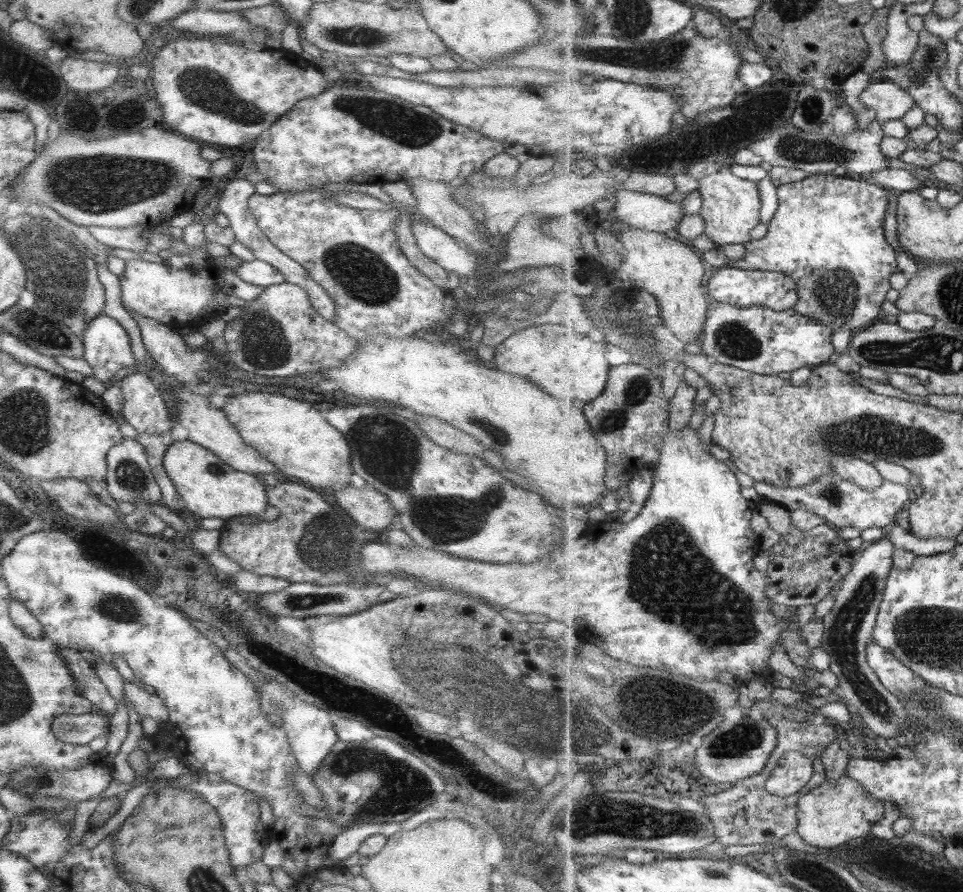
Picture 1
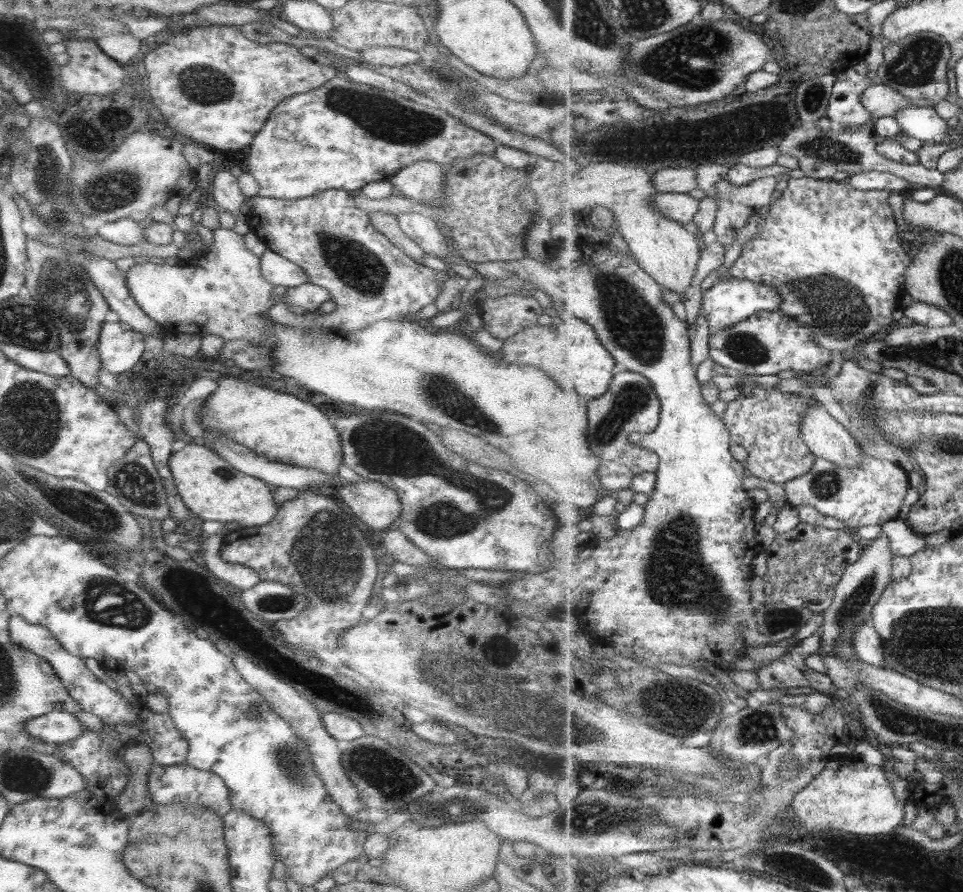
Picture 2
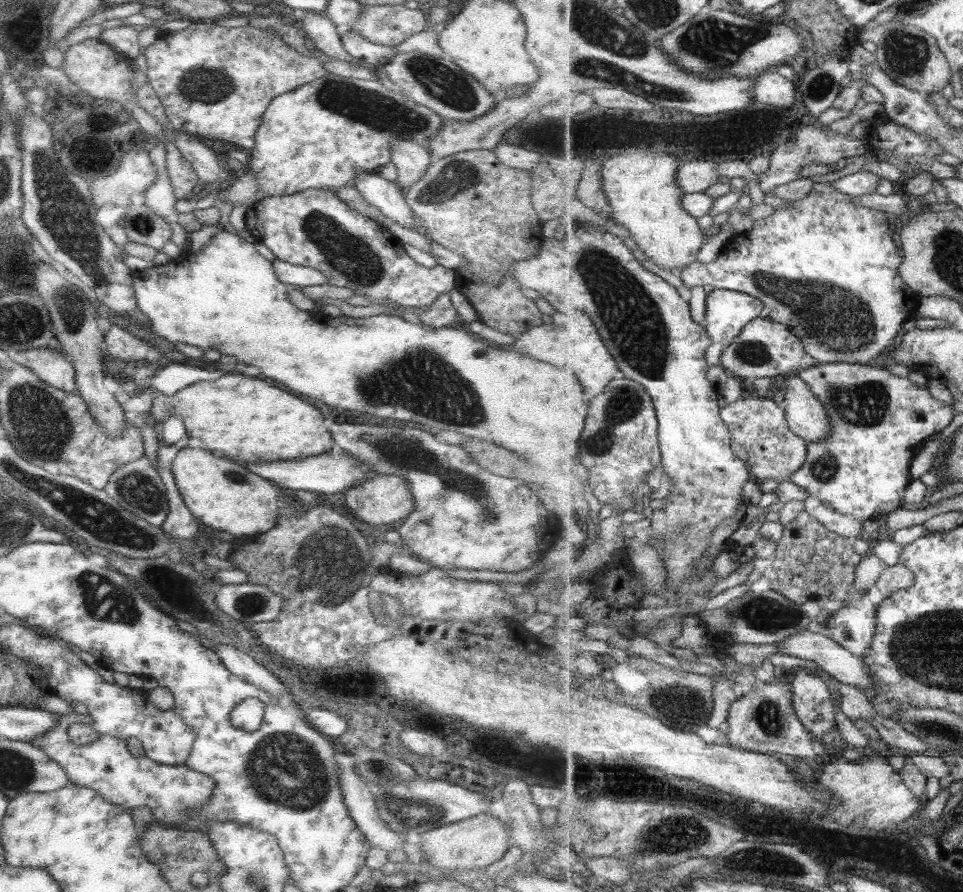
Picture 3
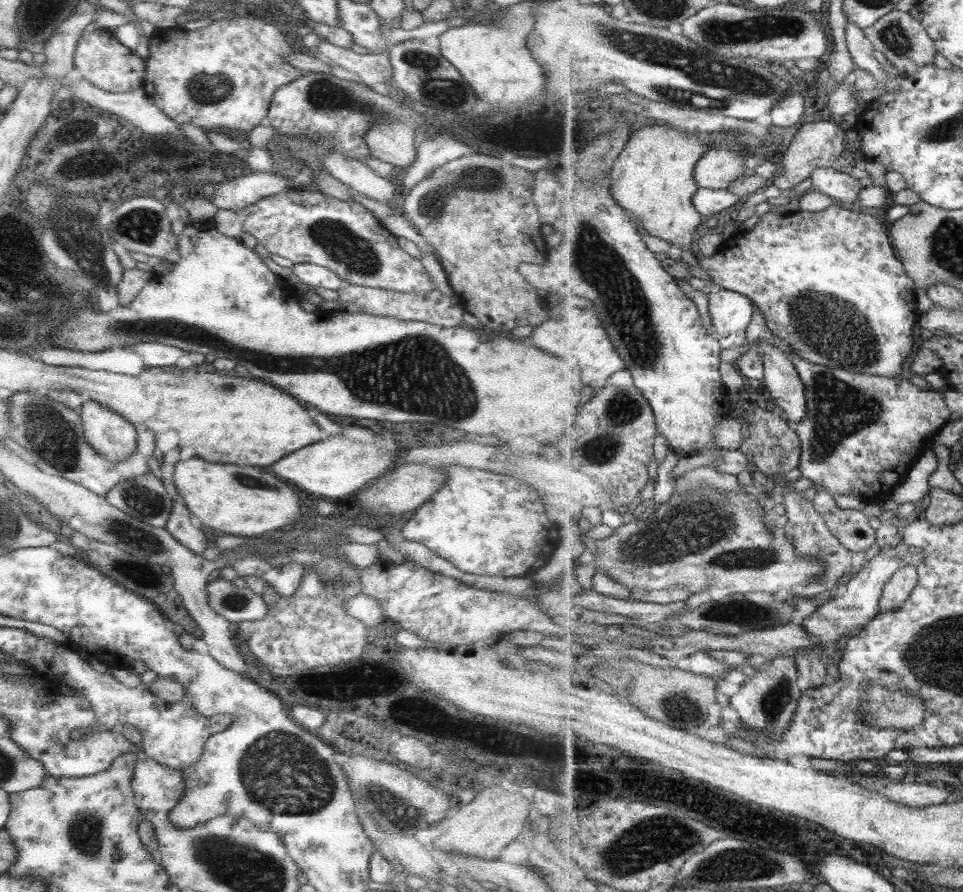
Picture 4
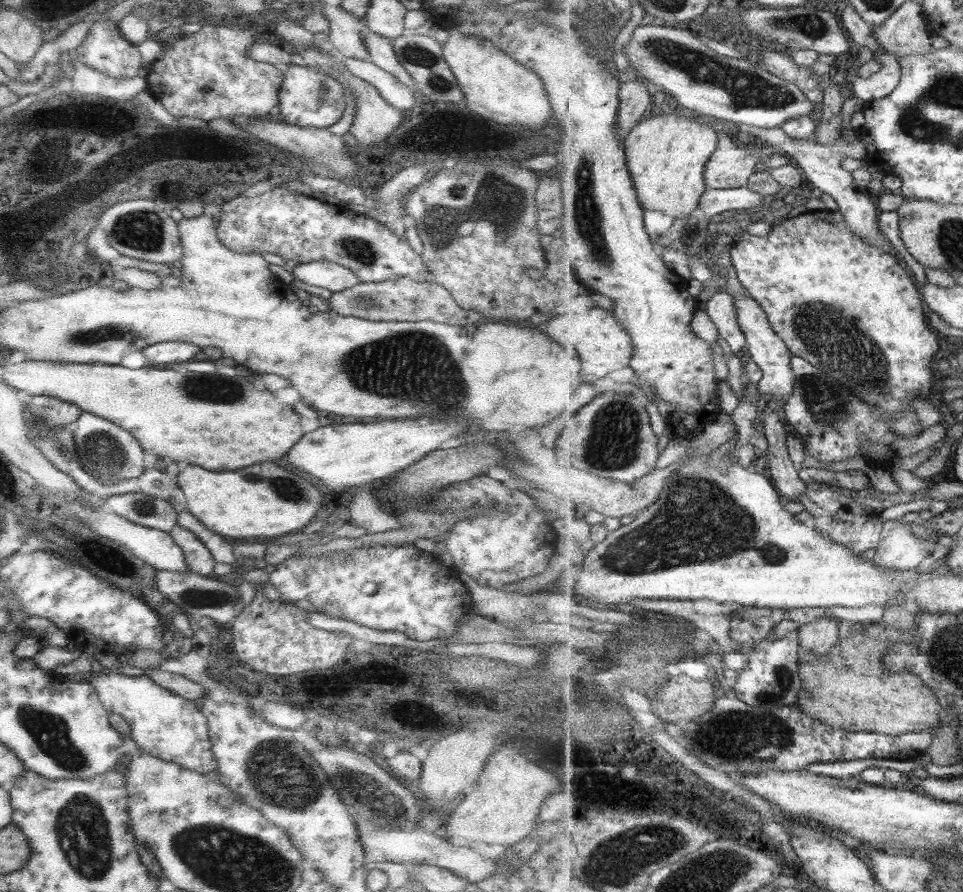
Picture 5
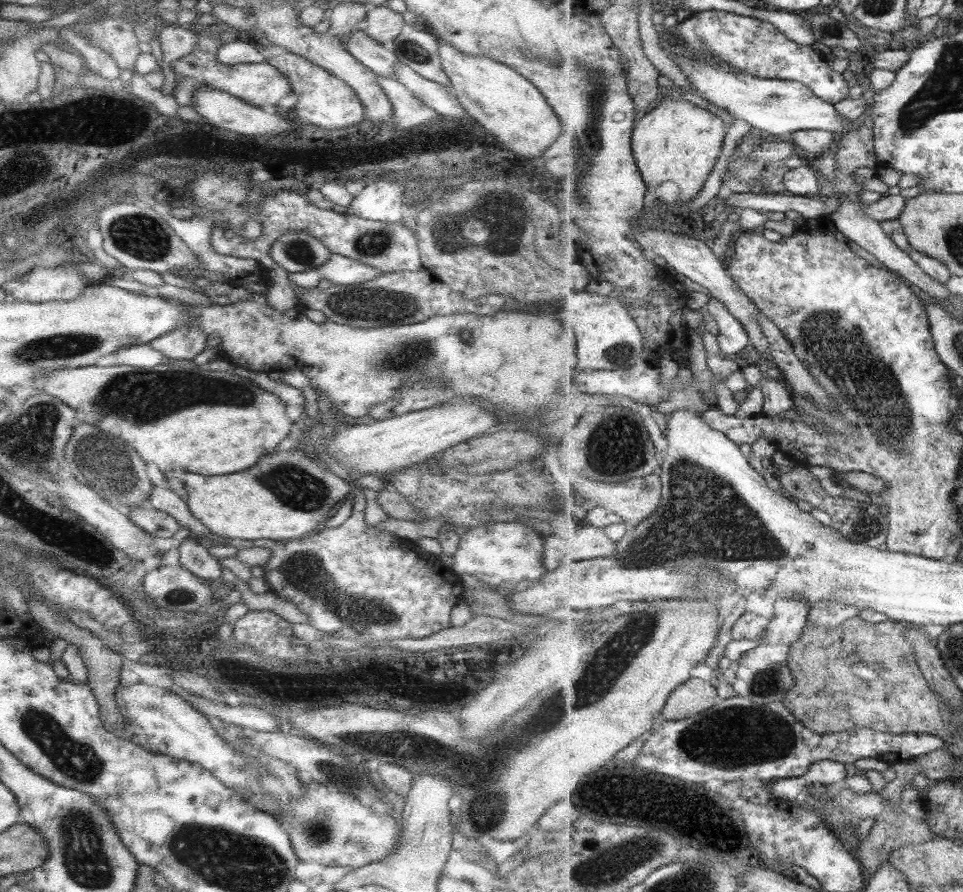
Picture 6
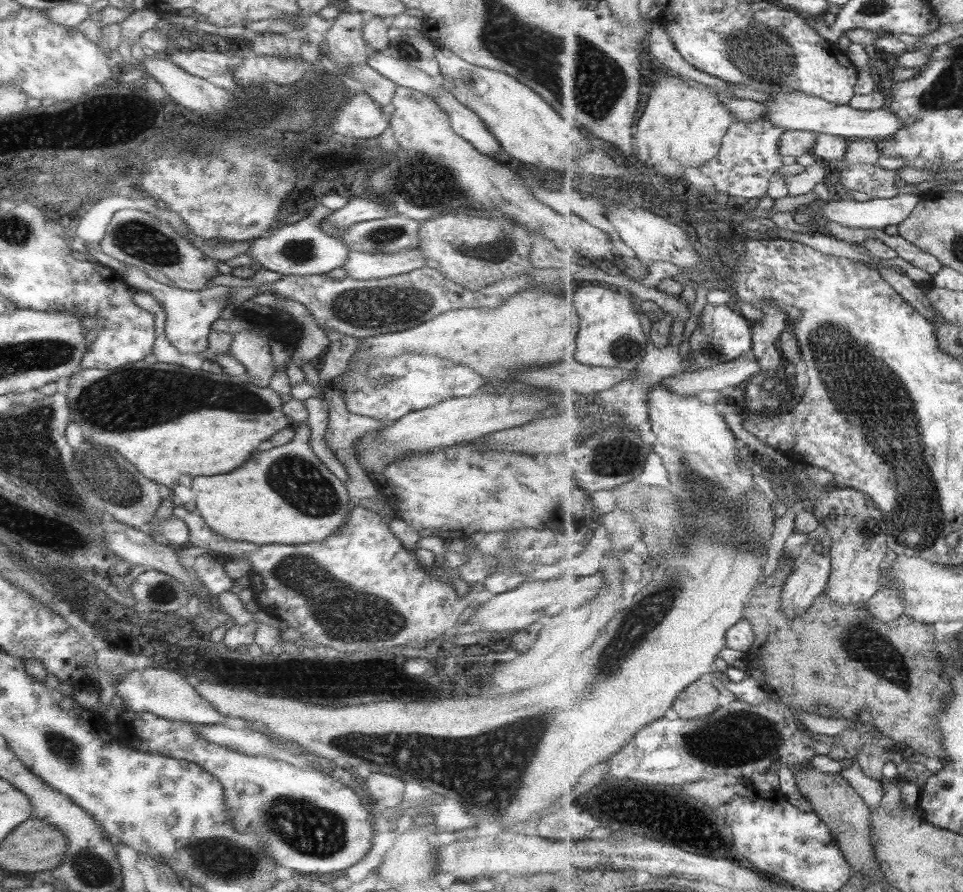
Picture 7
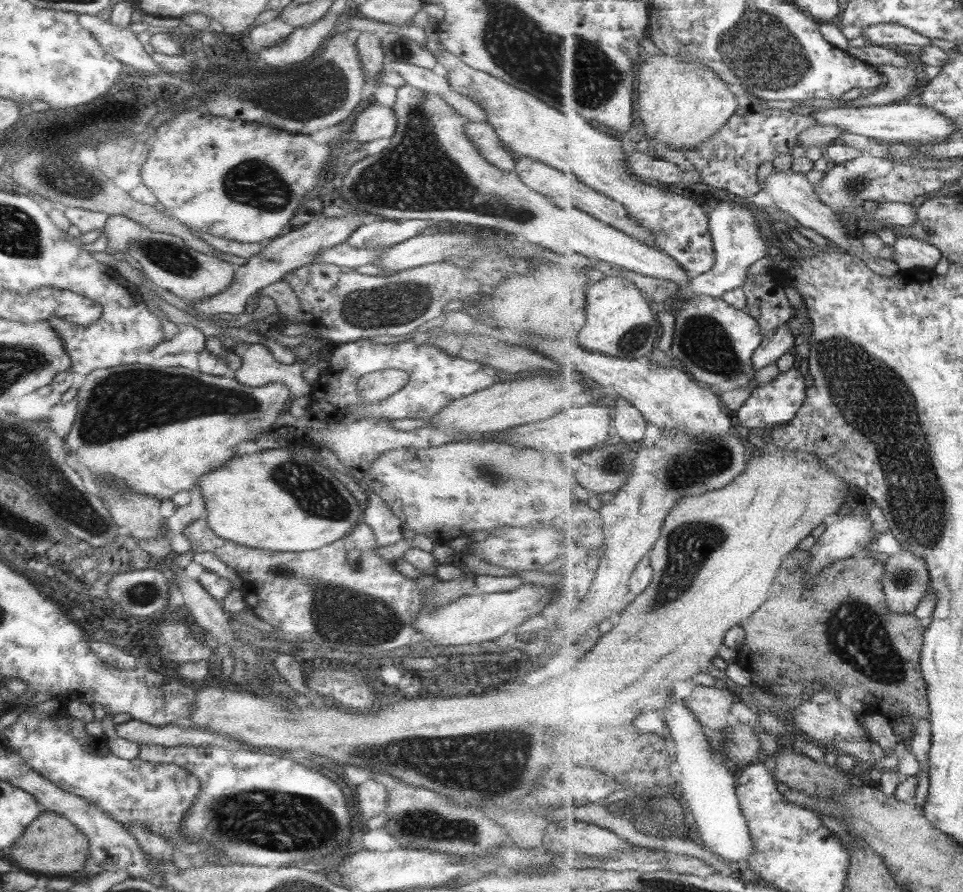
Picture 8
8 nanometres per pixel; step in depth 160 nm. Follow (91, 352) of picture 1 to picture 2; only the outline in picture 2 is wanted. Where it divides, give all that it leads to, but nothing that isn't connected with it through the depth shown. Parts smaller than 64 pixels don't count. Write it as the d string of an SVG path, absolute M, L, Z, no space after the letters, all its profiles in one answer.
M103 321L96 342L101 370L114 376L133 368L144 351L144 337L118 322Z

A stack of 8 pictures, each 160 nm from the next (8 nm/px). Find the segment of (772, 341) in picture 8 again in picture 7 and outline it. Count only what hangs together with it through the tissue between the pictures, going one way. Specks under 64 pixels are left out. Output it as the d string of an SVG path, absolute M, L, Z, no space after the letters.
M751 351L737 361L704 369L691 368L672 377L665 377L663 381L673 394L693 396L703 390L721 392L729 386L739 386L761 372L761 363Z

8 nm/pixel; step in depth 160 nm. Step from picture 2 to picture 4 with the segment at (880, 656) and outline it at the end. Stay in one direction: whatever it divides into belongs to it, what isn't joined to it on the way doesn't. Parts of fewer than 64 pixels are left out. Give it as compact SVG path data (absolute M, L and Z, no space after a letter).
M892 548L883 551L883 553L875 554L867 562L869 566L851 577L847 583L847 591L842 597L836 596L819 606L816 612L805 617L801 623L809 631L809 634L819 638L829 650L836 647L836 643L843 636L849 636L857 628L862 630L869 622L872 622L880 613L880 597L883 594L885 584L891 580L896 570L899 570L903 564L907 564L907 562L895 557Z

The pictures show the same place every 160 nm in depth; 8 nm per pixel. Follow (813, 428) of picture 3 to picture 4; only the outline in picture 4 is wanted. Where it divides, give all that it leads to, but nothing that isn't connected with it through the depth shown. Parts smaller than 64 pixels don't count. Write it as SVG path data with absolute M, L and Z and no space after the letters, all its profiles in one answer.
M765 337L759 339L759 350L761 358L764 359L765 364L765 376L763 378L763 384L767 391L770 393L774 402L786 413L787 419L791 424L797 426L808 413L808 400L807 389L799 371L796 369L795 364L792 362L792 358L785 351L771 345L770 342L766 342Z

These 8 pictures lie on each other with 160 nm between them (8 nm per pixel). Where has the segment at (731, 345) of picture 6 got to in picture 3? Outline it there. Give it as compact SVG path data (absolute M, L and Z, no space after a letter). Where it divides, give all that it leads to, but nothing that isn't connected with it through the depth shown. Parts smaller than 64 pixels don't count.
M714 289L707 295L706 300L706 329L712 338L713 346L709 346L708 360L709 365L719 365L721 356L740 336L741 331L748 325L748 322L755 321L757 317L765 315L767 312L766 304L751 294L743 292L733 292L733 290Z

